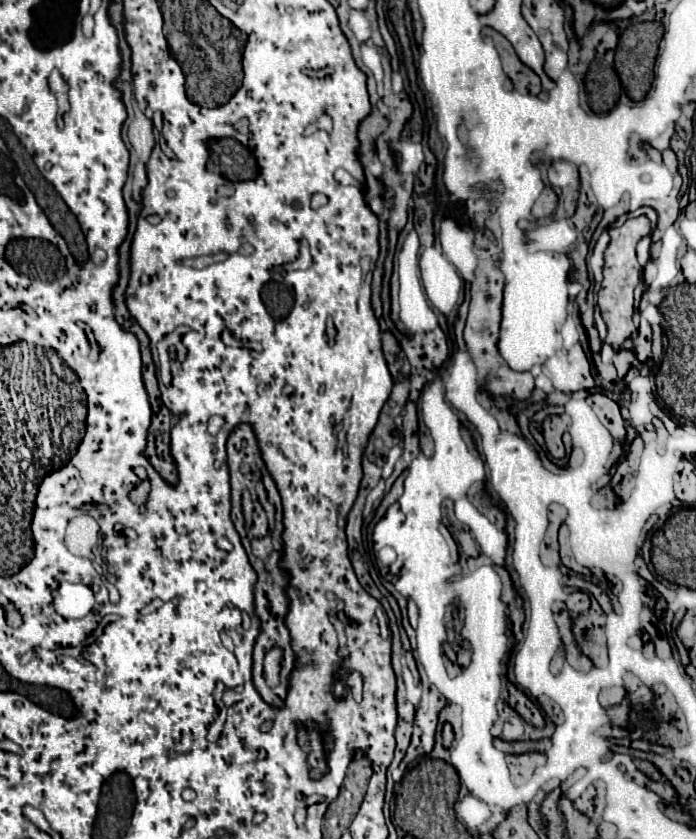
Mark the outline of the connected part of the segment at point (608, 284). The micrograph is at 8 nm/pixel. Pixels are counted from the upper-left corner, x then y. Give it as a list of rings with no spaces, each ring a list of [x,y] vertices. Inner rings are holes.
[[[638,216],[638,218],[628,218],[620,228],[610,228],[608,230],[612,240],[604,252],[604,280],[602,280],[602,292],[598,294],[598,306],[602,312],[602,318],[608,326],[608,336],[606,342],[620,350],[624,340],[630,338],[636,332],[636,326],[632,322],[632,314],[634,314],[634,288],[640,282],[640,270],[642,266],[636,260],[636,244],[638,240],[642,240],[644,236],[648,236],[652,232],[650,220],[646,216]]]

